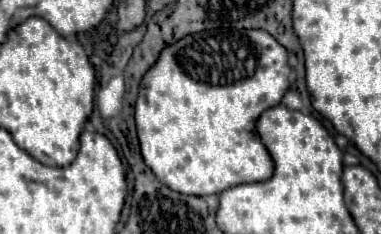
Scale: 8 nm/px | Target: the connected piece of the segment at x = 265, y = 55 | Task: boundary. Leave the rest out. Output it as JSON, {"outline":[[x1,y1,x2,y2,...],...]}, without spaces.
{"outline":[[214,29,178,39,162,49,158,61,142,77,136,101,136,131,144,163,172,191,184,195,214,195,240,183,266,181,272,175,272,159,262,145,254,121,262,111,280,103,288,91,286,49,266,31]]}

